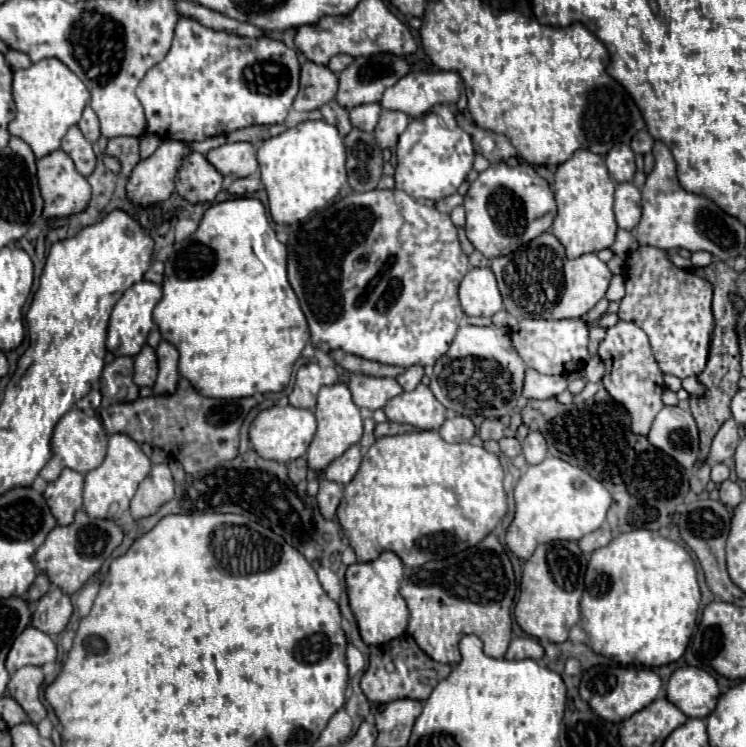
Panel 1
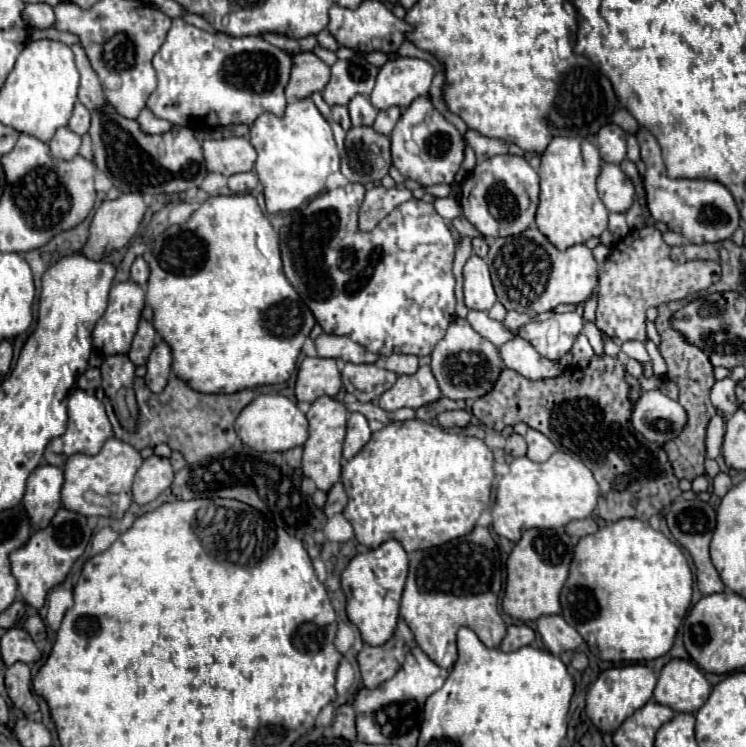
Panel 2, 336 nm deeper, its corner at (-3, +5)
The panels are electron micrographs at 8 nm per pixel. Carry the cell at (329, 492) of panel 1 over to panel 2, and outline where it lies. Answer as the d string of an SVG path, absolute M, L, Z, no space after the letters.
M337 482L337 484L329 490L329 494L327 494L327 504L323 506L323 512L325 512L327 518L331 518L331 516L343 512L345 506L347 506L347 492L345 492L343 484Z

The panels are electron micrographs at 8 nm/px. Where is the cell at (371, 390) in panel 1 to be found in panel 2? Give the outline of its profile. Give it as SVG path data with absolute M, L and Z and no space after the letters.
M345 364L341 378L345 390L355 394L359 402L373 402L395 384L397 374L375 364Z

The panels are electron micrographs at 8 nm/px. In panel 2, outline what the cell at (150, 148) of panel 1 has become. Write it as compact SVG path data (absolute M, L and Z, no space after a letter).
M73 44L71 46L73 54L75 54L75 62L77 62L77 68L79 74L81 74L81 86L79 86L79 102L85 104L89 110L97 110L97 108L103 108L107 102L105 102L105 94L103 94L103 86L97 78L97 74L93 72L83 48L79 44Z

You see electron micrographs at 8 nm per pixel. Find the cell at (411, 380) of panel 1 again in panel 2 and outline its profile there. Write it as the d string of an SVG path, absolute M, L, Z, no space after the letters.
M391 354L385 360L385 368L395 372L397 376L401 376L401 374L415 374L415 370L419 368L419 358L411 356L411 354Z

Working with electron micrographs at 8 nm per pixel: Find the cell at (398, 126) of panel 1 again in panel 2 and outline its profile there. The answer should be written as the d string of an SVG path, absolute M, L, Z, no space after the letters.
M391 106L387 110L381 110L377 114L377 120L373 124L373 130L379 132L379 134L391 136L391 130L395 128L395 122L399 122L399 118L401 118L401 108L397 108L397 106Z

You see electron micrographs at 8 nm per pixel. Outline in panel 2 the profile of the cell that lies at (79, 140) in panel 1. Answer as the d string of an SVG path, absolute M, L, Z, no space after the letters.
M59 128L53 136L53 140L49 142L49 148L51 148L51 154L55 158L61 158L61 160L71 160L79 154L79 148L81 148L81 136L71 132L69 128Z

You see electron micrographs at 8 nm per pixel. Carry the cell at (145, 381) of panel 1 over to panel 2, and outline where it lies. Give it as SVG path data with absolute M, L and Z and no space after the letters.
M141 320L139 330L137 330L133 344L131 344L131 350L129 350L129 358L135 366L147 364L147 358L155 346L155 340L157 340L157 332L155 332L153 324L147 320Z

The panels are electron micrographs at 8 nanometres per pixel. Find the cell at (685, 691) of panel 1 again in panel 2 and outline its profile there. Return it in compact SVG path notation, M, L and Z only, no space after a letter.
M671 660L663 666L653 698L675 712L697 712L711 694L711 684L691 660Z

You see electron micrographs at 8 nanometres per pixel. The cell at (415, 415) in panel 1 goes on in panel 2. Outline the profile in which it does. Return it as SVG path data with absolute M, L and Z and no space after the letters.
M419 366L419 370L411 376L399 376L393 388L389 388L381 398L379 406L387 412L397 408L421 408L425 404L437 402L441 398L439 386L435 376L431 374L429 366Z

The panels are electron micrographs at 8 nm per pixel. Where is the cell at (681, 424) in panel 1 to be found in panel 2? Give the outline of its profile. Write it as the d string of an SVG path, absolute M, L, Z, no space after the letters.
M649 390L635 404L631 422L647 440L663 446L679 438L687 424L687 412L677 400L665 396L661 390Z

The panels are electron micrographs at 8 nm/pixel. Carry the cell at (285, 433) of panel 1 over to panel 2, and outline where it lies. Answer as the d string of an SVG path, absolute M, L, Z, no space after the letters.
M261 394L249 406L243 408L235 422L235 432L241 442L259 452L287 452L295 446L303 446L309 438L309 422L299 406L281 394Z

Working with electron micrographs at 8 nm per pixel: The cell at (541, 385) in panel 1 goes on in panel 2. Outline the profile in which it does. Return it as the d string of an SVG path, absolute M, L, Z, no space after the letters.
M513 338L505 342L501 348L501 360L509 370L515 370L517 374L531 378L531 380L543 380L543 378L559 378L565 368L559 362L551 362L537 354L537 350L523 338Z

